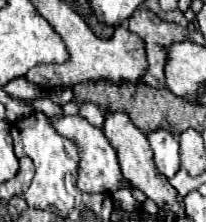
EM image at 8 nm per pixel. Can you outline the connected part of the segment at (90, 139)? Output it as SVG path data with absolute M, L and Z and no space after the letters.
M71 115L53 119L53 125L63 137L77 141L77 145L81 147L81 163L79 163L79 179L77 179L77 187L81 191L85 191L85 193L115 193L119 187L123 187L121 185L123 175L117 165L117 153L109 145L103 131L99 131L97 127L87 123L83 117L71 117Z

